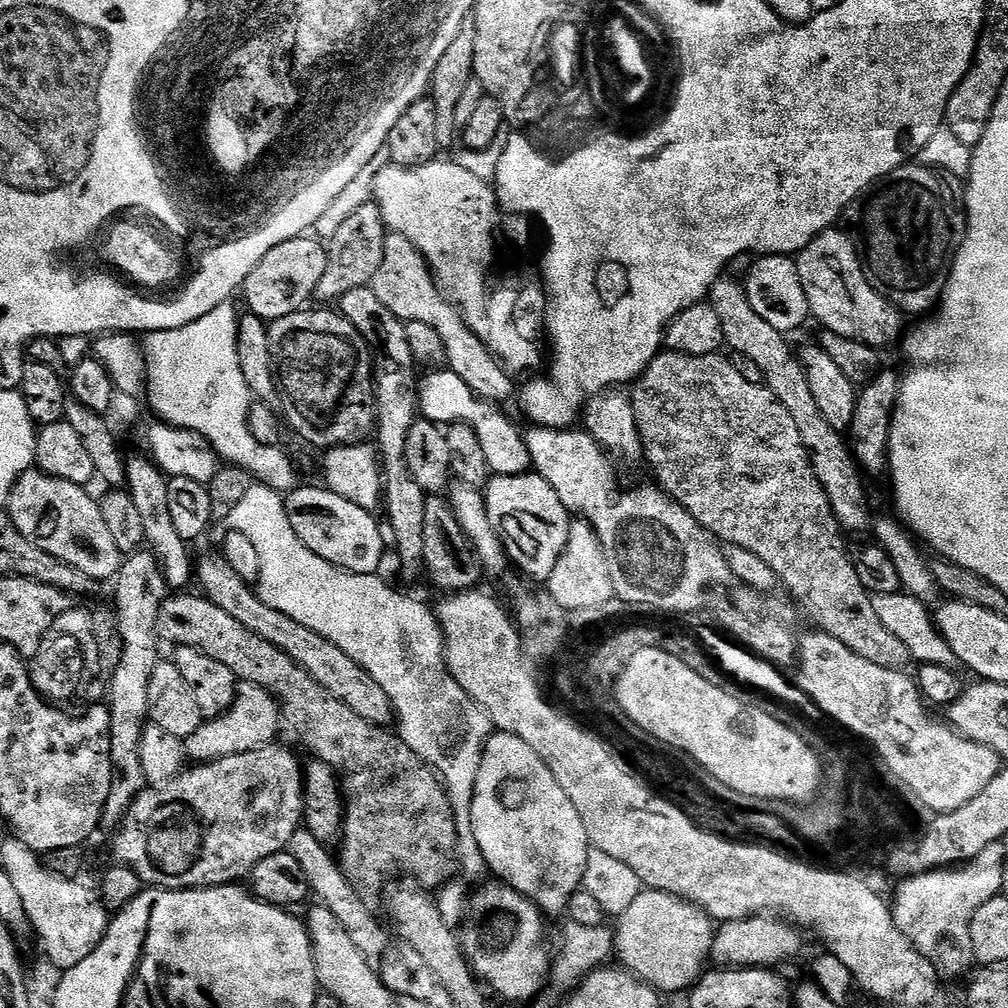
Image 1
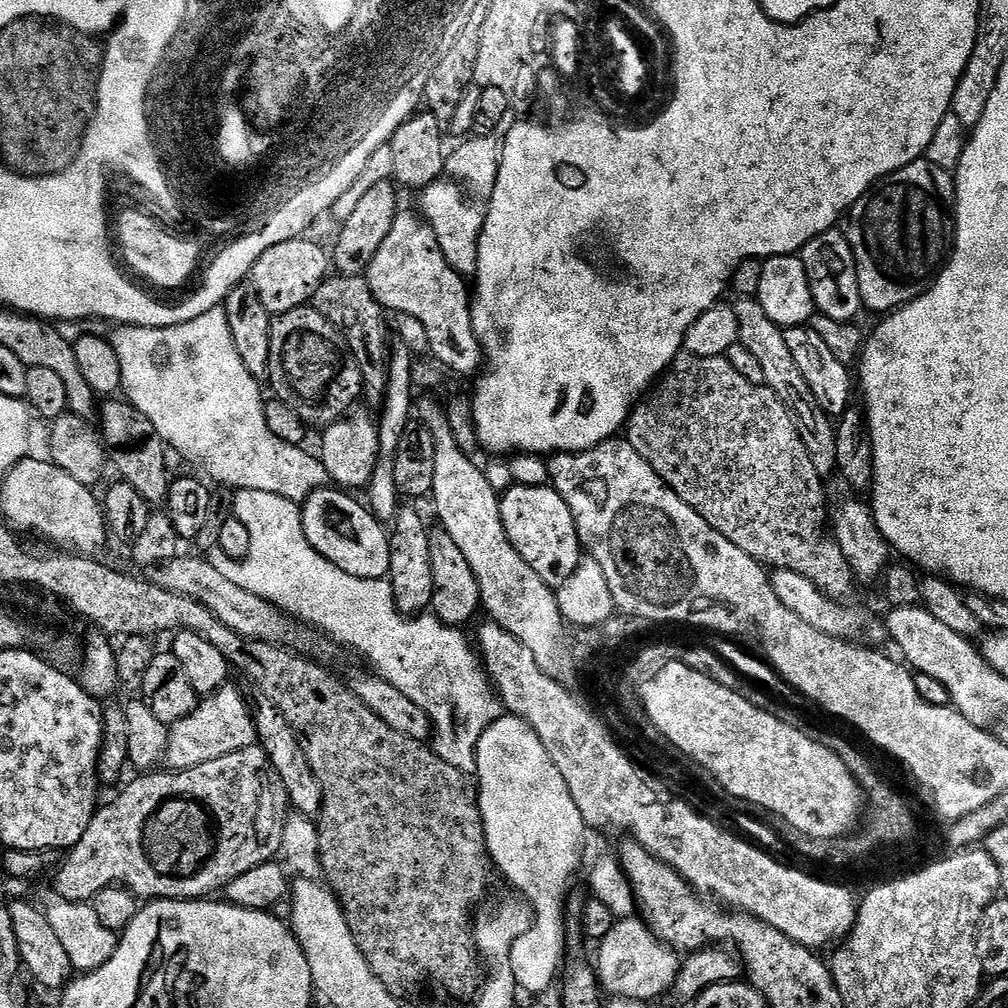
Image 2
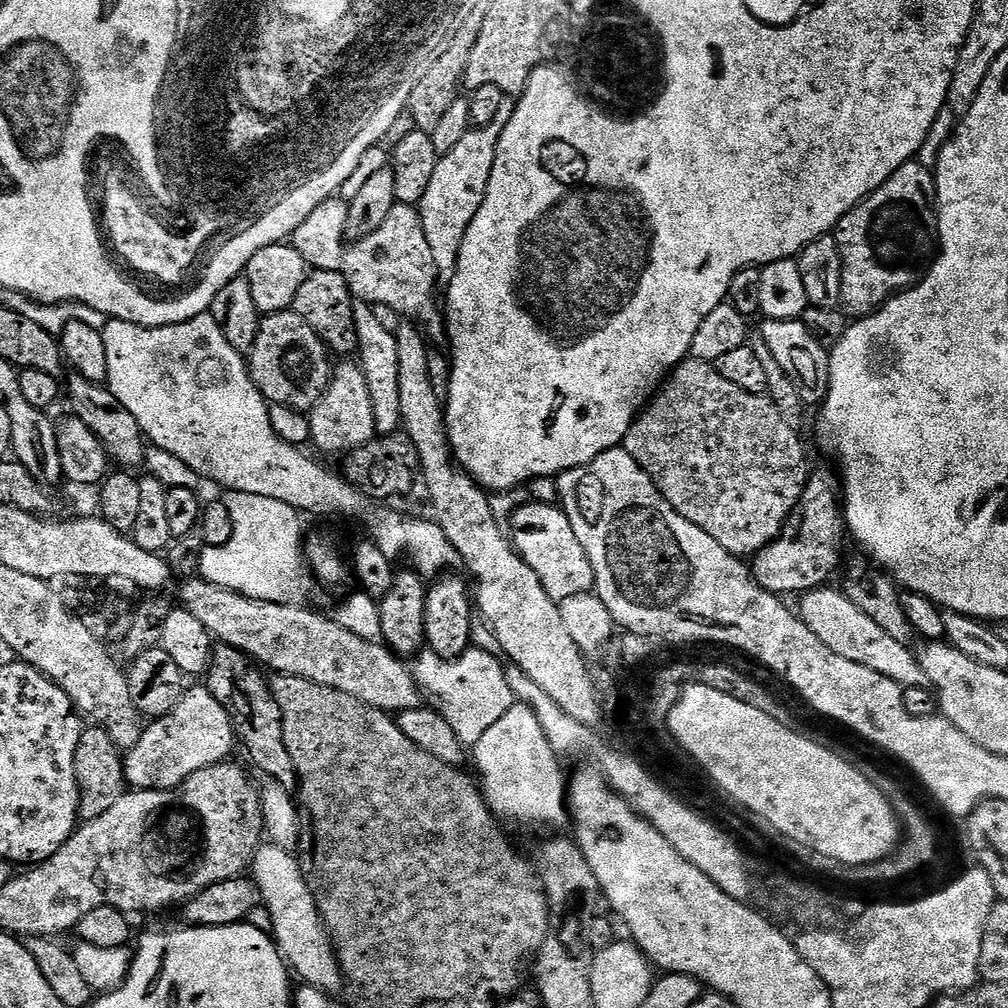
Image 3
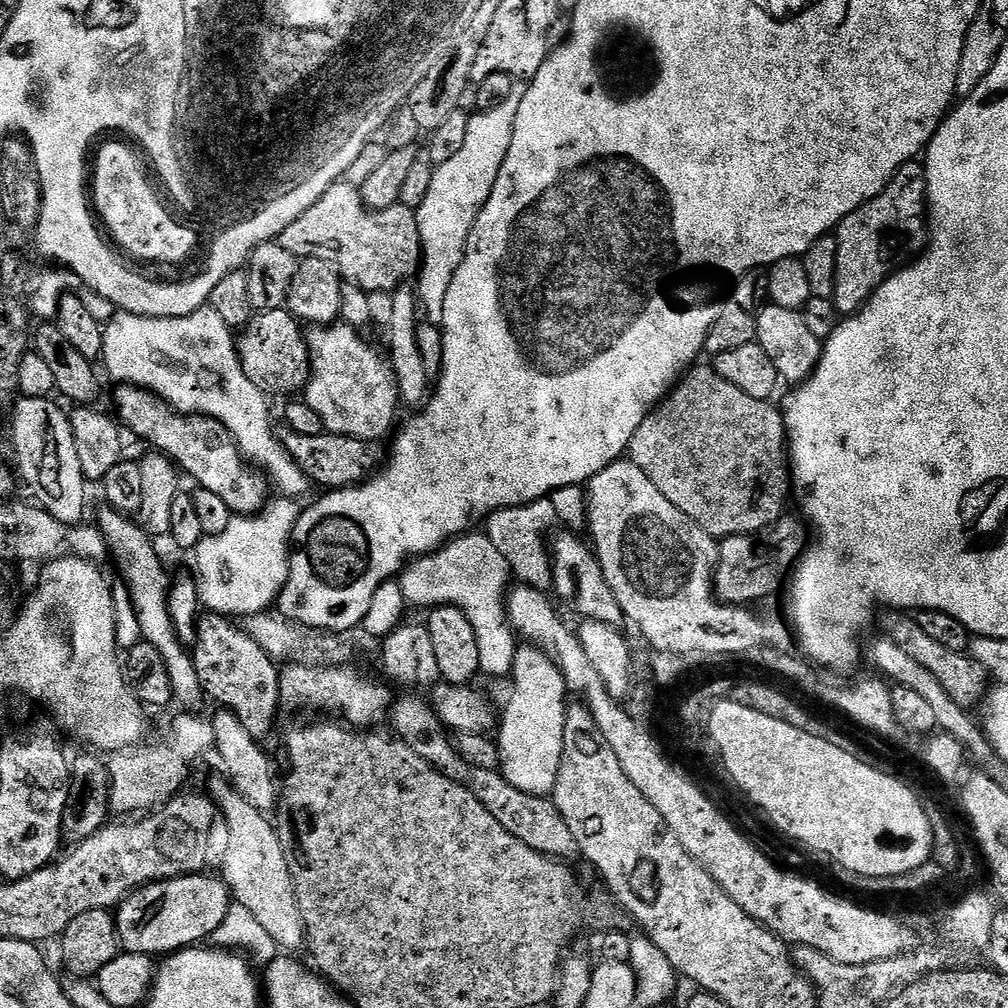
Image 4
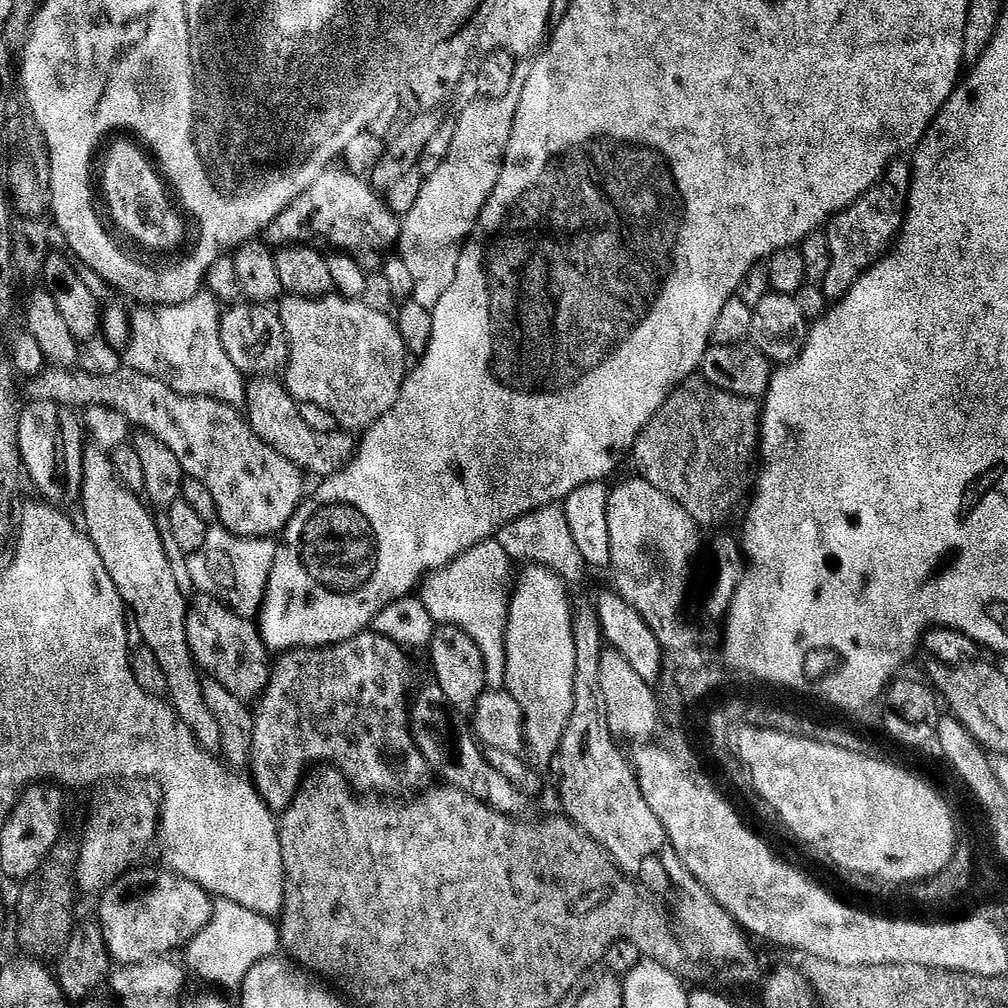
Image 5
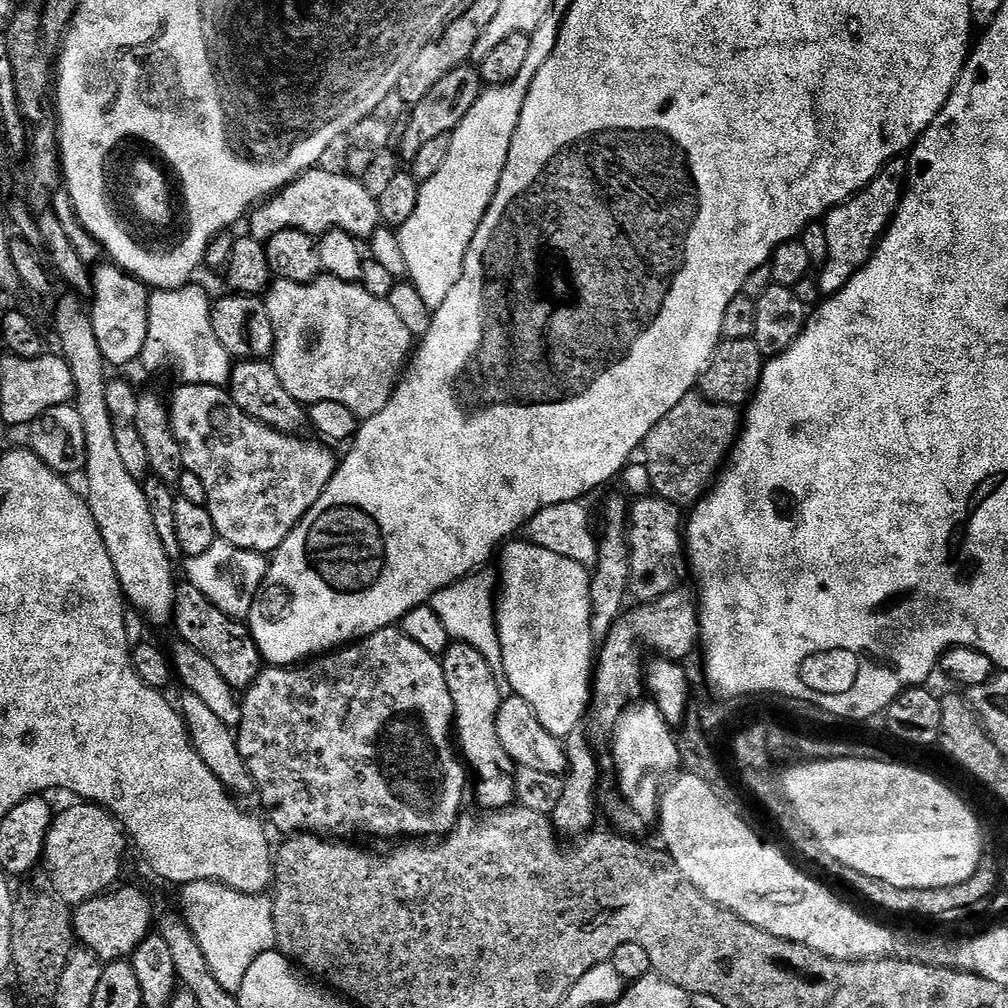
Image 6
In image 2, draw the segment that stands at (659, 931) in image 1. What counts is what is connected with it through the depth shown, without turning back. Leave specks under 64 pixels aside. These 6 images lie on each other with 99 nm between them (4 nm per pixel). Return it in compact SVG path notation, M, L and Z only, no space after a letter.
M643 919L617 920L610 934L599 941L598 948L600 953L596 956L594 971L601 989L609 997L651 1002L658 999L663 992L667 993L676 981L681 957L657 939Z

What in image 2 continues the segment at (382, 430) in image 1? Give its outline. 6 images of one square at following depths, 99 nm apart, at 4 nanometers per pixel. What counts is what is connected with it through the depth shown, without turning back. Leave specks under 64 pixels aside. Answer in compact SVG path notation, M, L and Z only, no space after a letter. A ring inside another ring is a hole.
M333 275L331 278L325 280L322 286L318 286L318 290L312 296L310 306L318 314L322 314L322 318L326 318L326 322L330 327L336 329L337 333L342 337L343 343L346 345L352 359L360 365L364 373L363 403L376 404L375 406L383 405L384 391L388 388L390 329L386 323L385 313L374 298L367 279L364 276ZM401 506L396 510L396 519L391 521L388 532L390 546L390 570L387 580L392 583L392 605L400 615L414 617L427 613L432 606L434 594L434 570L430 570L430 558L434 551L432 540L424 520L412 508Z

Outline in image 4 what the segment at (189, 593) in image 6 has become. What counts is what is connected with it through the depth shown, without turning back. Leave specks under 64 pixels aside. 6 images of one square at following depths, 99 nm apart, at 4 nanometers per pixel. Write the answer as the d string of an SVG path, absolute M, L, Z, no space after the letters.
M208 612L201 615L200 619L196 621L196 643L191 645L192 661L194 662L194 670L198 670L198 682L204 687L205 697L209 701L217 700L217 705L220 708L229 708L232 712L238 714L239 721L246 726L246 730L250 733L252 740L259 740L261 742L267 741L267 736L271 734L272 727L276 724L276 715L281 715L282 701L280 698L280 668L277 661L270 658L270 654L266 654L266 650L262 650L262 646L258 646L258 642L254 642L254 638L250 638L250 634L245 632L239 623L233 622L229 617L221 616L219 612Z

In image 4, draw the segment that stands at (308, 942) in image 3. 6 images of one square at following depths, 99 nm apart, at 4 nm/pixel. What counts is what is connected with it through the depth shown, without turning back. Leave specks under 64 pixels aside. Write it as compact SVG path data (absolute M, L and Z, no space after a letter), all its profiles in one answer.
M227 779L214 781L210 795L223 823L224 820L228 823L228 836L232 839L232 845L224 856L222 879L232 889L233 901L246 906L246 910L258 918L262 930L274 938L277 949L299 953L299 948L301 951L306 944L304 923L296 905L296 891L288 869L290 856L282 846L279 831L273 821L246 802L246 798L242 798L242 794Z

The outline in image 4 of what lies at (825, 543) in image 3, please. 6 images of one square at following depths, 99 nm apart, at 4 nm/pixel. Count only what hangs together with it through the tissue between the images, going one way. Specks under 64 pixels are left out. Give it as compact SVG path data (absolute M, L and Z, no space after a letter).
M785 514L769 528L758 530L754 534L742 534L741 536L726 536L719 541L720 560L716 563L714 577L714 596L721 604L733 606L752 606L755 600L764 600L772 596L776 591L785 587L786 581L792 575L792 569L800 561L805 548L810 543L810 528L799 515Z

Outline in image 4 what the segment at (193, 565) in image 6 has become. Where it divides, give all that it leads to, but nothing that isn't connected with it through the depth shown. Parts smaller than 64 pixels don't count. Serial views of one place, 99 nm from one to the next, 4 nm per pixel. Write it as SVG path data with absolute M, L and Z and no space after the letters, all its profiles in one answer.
M292 498L273 499L270 510L250 516L233 515L230 526L226 526L222 534L205 536L200 541L194 550L194 575L201 605L208 612L247 618L269 611L279 601L280 592L288 581L292 527L302 511L301 505L296 504L299 503Z

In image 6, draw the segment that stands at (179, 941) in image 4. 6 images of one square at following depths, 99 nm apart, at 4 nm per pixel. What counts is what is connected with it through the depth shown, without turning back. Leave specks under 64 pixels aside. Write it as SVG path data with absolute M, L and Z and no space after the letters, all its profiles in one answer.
M120 888L75 905L71 913L75 939L102 962L123 960L148 937L154 928L152 900L140 888Z

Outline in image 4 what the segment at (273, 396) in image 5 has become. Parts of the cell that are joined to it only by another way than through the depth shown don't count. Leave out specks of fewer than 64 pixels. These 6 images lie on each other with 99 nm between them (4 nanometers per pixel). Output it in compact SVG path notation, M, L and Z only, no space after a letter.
M291 430L285 433L282 443L290 458L294 458L302 474L306 474L313 485L321 484L324 490L354 488L369 479L386 460L385 445L379 440L350 438L333 432L325 432L323 436L298 434Z

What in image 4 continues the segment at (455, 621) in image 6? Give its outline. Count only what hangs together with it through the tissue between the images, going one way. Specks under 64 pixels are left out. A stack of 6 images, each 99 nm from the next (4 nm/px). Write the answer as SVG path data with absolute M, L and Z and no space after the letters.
M472 535L455 537L435 552L416 557L400 573L398 583L411 607L413 604L416 608L431 610L454 606L462 610L462 614L470 618L470 626L474 626L474 635L478 637L480 672L508 678L512 674L518 647L518 637L508 620L508 594L514 575L488 536Z

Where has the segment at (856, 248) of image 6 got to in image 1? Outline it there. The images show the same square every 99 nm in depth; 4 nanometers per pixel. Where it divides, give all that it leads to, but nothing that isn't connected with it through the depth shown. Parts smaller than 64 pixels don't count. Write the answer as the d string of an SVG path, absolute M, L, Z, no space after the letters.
M909 162L872 185L847 213L868 281L901 313L931 313L948 285L956 252L968 229L964 197L951 183L955 184L945 173Z

